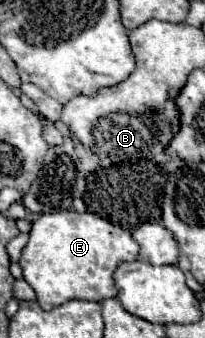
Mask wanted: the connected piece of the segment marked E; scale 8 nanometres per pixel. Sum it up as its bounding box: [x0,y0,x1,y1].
[21,210,139,311]

